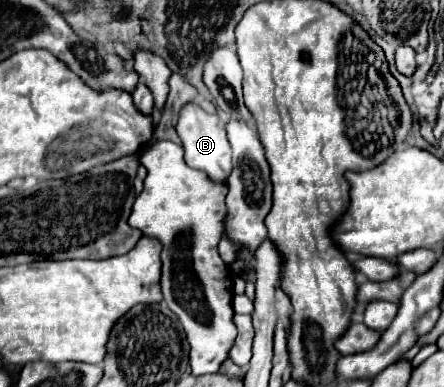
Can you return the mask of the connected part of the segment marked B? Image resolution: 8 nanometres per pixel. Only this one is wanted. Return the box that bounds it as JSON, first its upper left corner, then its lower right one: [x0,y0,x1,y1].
[177,104,231,184]

